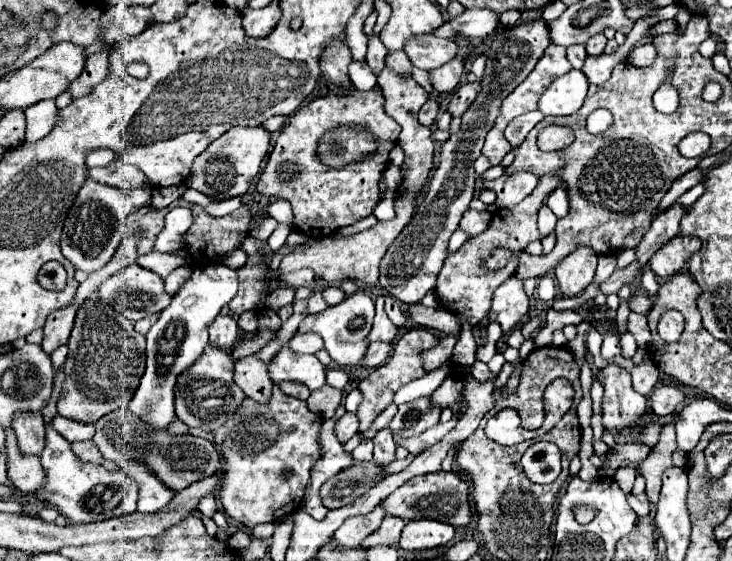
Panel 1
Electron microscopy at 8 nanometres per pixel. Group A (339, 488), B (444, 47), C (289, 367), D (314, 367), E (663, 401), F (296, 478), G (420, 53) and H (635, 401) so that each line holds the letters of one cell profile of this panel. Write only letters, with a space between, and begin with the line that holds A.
A
B G
C D
E
F
H

